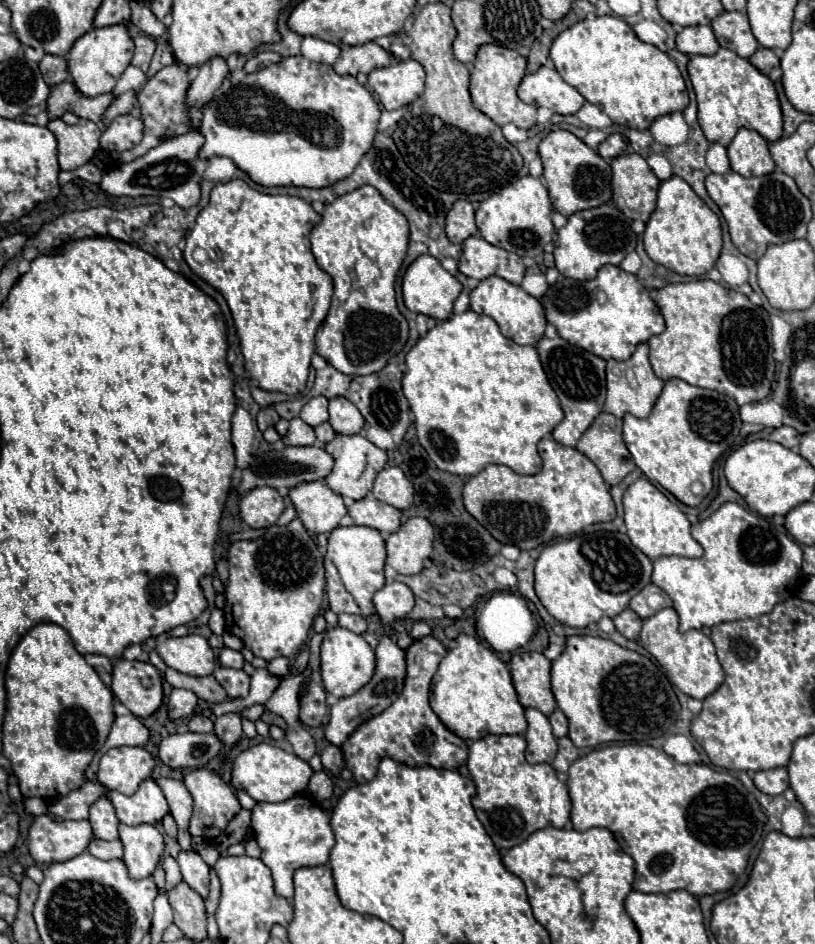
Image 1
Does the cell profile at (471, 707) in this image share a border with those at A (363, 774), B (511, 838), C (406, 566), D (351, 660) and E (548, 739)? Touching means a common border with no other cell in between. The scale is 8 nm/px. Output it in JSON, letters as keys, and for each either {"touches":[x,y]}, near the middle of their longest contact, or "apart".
{"A":{"touches":[433,709]},"B":{"touches":[496,734]},"C":"apart","D":"apart","E":{"touches":[525,720]}}

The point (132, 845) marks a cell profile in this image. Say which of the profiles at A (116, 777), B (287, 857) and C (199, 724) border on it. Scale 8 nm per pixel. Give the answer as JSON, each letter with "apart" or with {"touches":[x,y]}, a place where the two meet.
{"A":"apart","B":"apart","C":"apart"}

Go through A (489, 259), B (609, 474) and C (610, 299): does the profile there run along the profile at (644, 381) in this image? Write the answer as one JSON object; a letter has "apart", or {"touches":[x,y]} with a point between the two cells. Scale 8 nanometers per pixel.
{"A":"apart","B":{"touches":[612,414]},"C":{"touches":[630,356]}}

